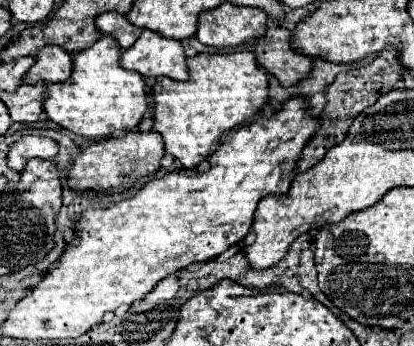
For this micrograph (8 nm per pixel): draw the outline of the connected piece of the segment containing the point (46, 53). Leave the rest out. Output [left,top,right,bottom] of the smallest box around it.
[24,46,72,82]

